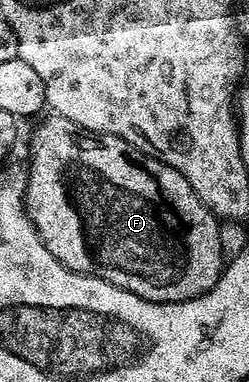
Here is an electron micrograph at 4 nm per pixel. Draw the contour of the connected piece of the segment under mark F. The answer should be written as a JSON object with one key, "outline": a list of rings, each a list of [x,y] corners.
{"outline":[[[50,114],[48,118],[40,120],[42,123],[38,125],[37,132],[33,135],[33,144],[29,147],[29,163],[27,162],[29,180],[25,190],[25,211],[35,225],[45,248],[67,269],[78,271],[80,275],[94,275],[97,279],[127,289],[147,301],[178,303],[179,301],[187,301],[200,295],[206,295],[215,285],[215,281],[219,281],[226,264],[219,241],[221,223],[217,216],[207,209],[207,205],[203,205],[203,201],[195,193],[195,189],[191,189],[187,177],[183,177],[183,173],[171,169],[171,165],[161,163],[152,155],[145,155],[142,151],[136,151],[132,145],[119,137],[96,135],[94,131],[85,131],[82,127],[77,127],[71,121],[67,121],[61,115]]]}

